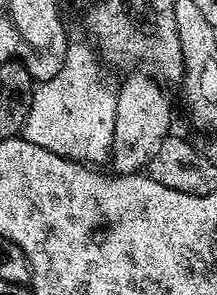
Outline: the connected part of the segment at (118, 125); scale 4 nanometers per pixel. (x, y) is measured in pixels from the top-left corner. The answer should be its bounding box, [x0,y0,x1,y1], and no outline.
[109,71,171,175]

